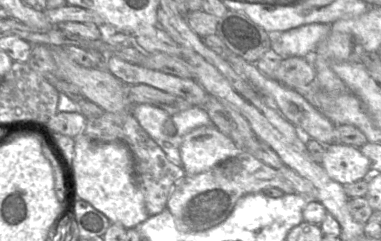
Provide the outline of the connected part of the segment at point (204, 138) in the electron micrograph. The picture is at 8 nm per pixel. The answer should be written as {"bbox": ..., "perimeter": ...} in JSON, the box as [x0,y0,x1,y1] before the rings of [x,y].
{"bbox":[180,126,241,176],"perimeter":[[[201,126],[187,133],[180,146],[182,167],[188,176],[203,173],[241,151],[215,126]]]}

